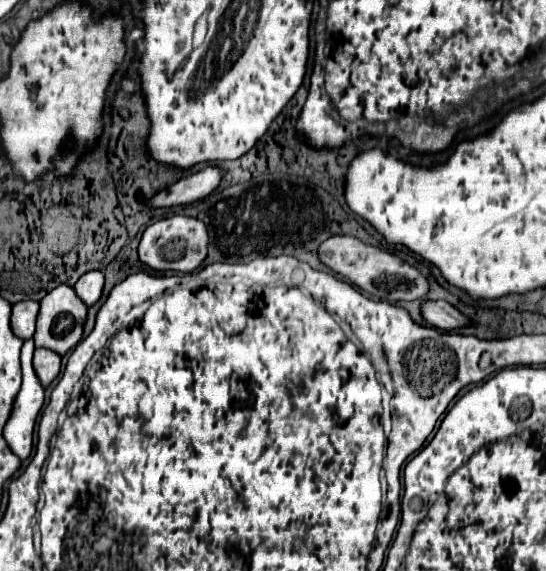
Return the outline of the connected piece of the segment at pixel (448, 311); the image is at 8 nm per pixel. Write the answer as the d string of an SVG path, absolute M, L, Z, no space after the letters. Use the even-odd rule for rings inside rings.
M424 301L422 303L422 315L426 317L428 323L432 323L438 329L452 331L460 327L472 325L472 319L462 315L454 305L446 301Z

